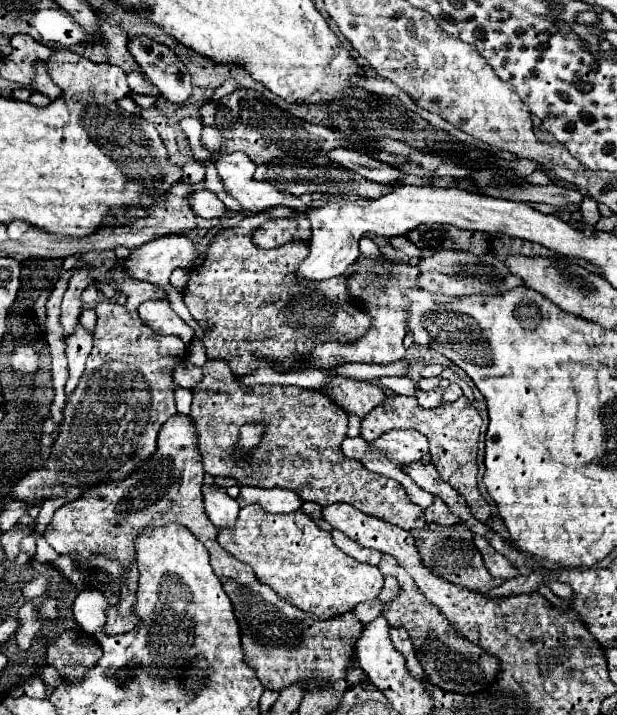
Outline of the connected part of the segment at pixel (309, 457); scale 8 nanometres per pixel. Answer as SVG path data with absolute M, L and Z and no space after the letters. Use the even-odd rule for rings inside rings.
M208 358L202 366L202 380L192 388L192 412L200 436L200 454L206 474L236 478L238 486L260 486L260 488L286 488L296 492L304 502L318 502L320 506L344 500L364 514L386 520L394 526L416 530L426 524L424 510L408 498L408 492L390 478L368 472L358 460L346 458L342 454L340 442L346 438L348 416L344 410L336 408L322 392L306 390L296 386L244 386L228 368L228 362L220 358ZM244 424L264 424L264 434L260 444L252 450L242 452L238 446L240 428Z

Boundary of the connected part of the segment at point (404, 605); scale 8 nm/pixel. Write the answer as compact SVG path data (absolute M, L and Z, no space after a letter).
M384 554L378 568L384 576L396 576L400 584L400 592L396 598L388 602L372 600L372 602L356 606L354 610L356 618L368 624L374 618L384 616L392 628L404 628L412 636L414 648L420 650L420 664L422 664L424 676L428 678L432 686L438 686L450 692L460 692L460 694L472 694L472 692L484 690L498 674L496 658L490 658L490 654L484 652L480 646L474 646L466 638L460 638L460 634L452 630L450 622L446 618L440 618L440 612L430 602L424 602L422 594L414 586L414 580L406 574L402 566L398 566L398 562L392 556Z

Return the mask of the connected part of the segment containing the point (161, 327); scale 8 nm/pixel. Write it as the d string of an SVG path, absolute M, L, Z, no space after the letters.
M146 300L140 304L138 314L144 320L144 324L150 326L156 334L174 334L182 338L186 346L194 336L192 328L172 310L168 300Z

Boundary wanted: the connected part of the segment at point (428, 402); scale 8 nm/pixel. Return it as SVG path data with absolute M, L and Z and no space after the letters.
M442 380L442 384L436 388L436 390L430 390L430 392L422 392L418 390L416 392L416 398L418 398L418 404L422 408L434 409L442 404L442 396L444 396L444 390L448 386L448 380Z

